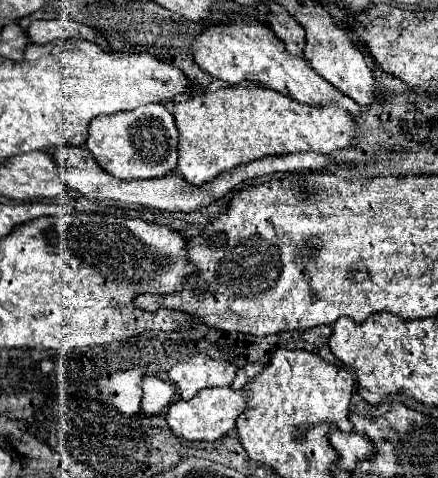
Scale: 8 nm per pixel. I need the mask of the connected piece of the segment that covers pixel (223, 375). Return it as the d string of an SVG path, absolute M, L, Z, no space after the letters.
M194 354L168 370L168 378L180 388L182 400L190 400L202 388L230 386L236 366L228 360L214 360L206 354Z

